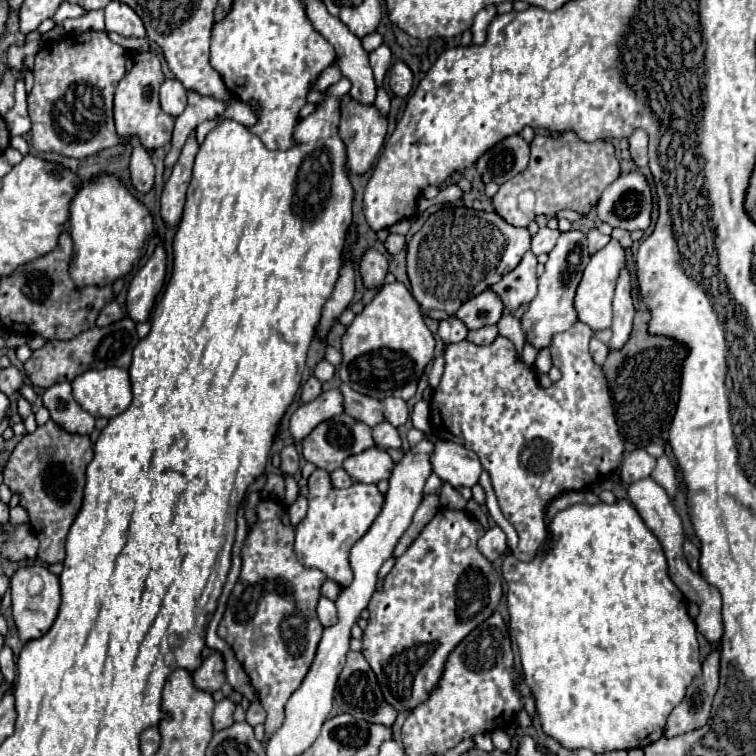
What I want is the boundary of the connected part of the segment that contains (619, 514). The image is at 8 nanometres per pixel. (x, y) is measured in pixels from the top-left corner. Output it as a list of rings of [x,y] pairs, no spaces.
[[[486,471],[479,484],[486,493],[488,512],[506,534],[510,549],[501,567],[509,587],[509,625],[517,637],[525,683],[535,697],[543,731],[567,749],[585,747],[595,753],[647,747],[657,741],[667,717],[683,701],[687,685],[701,673],[695,621],[687,615],[685,597],[669,579],[659,539],[627,499],[611,505],[577,503],[551,519],[547,552],[523,563],[513,555],[518,535],[504,517]]]

